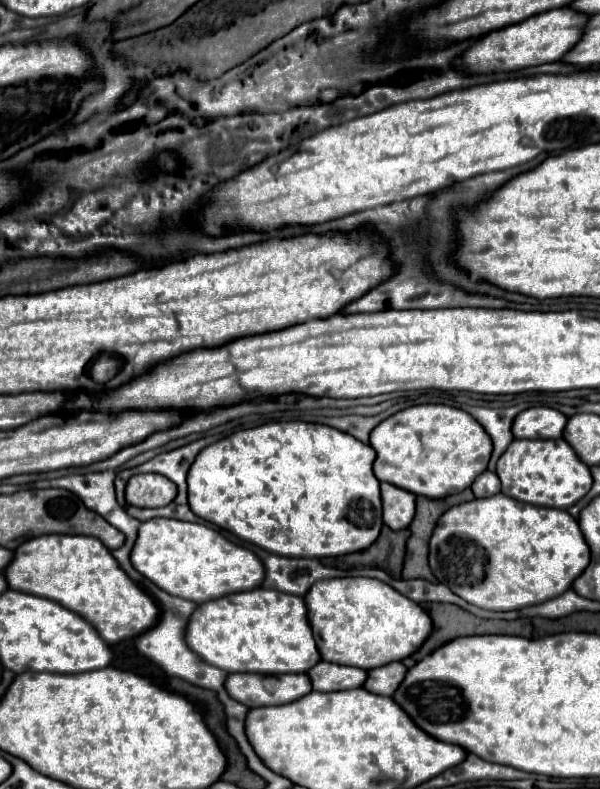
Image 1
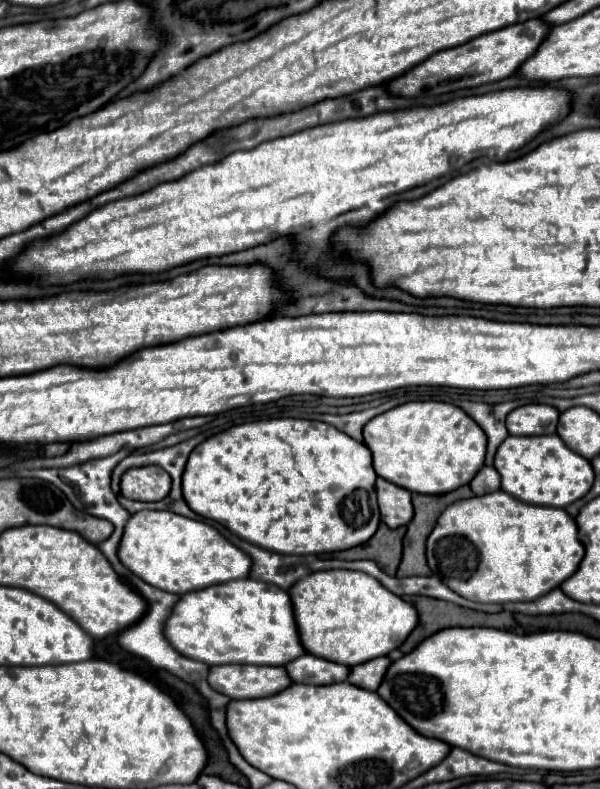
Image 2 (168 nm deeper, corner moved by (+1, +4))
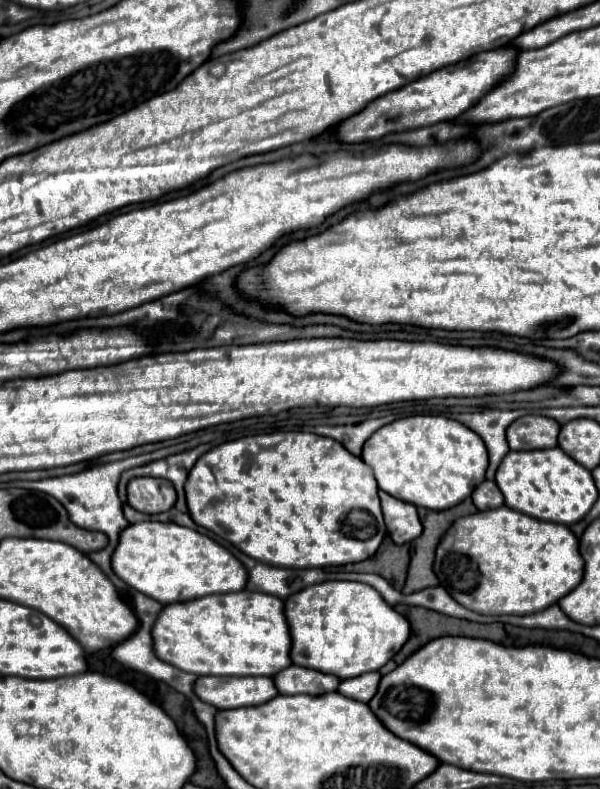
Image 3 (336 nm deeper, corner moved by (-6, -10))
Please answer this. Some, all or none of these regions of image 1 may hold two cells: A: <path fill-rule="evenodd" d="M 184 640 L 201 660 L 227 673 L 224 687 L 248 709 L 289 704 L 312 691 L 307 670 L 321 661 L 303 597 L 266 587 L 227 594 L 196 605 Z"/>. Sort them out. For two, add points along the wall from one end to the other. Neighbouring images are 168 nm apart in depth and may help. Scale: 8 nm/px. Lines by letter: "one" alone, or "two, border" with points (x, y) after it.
A: two, border (227, 673), (266, 673), (305, 673)

